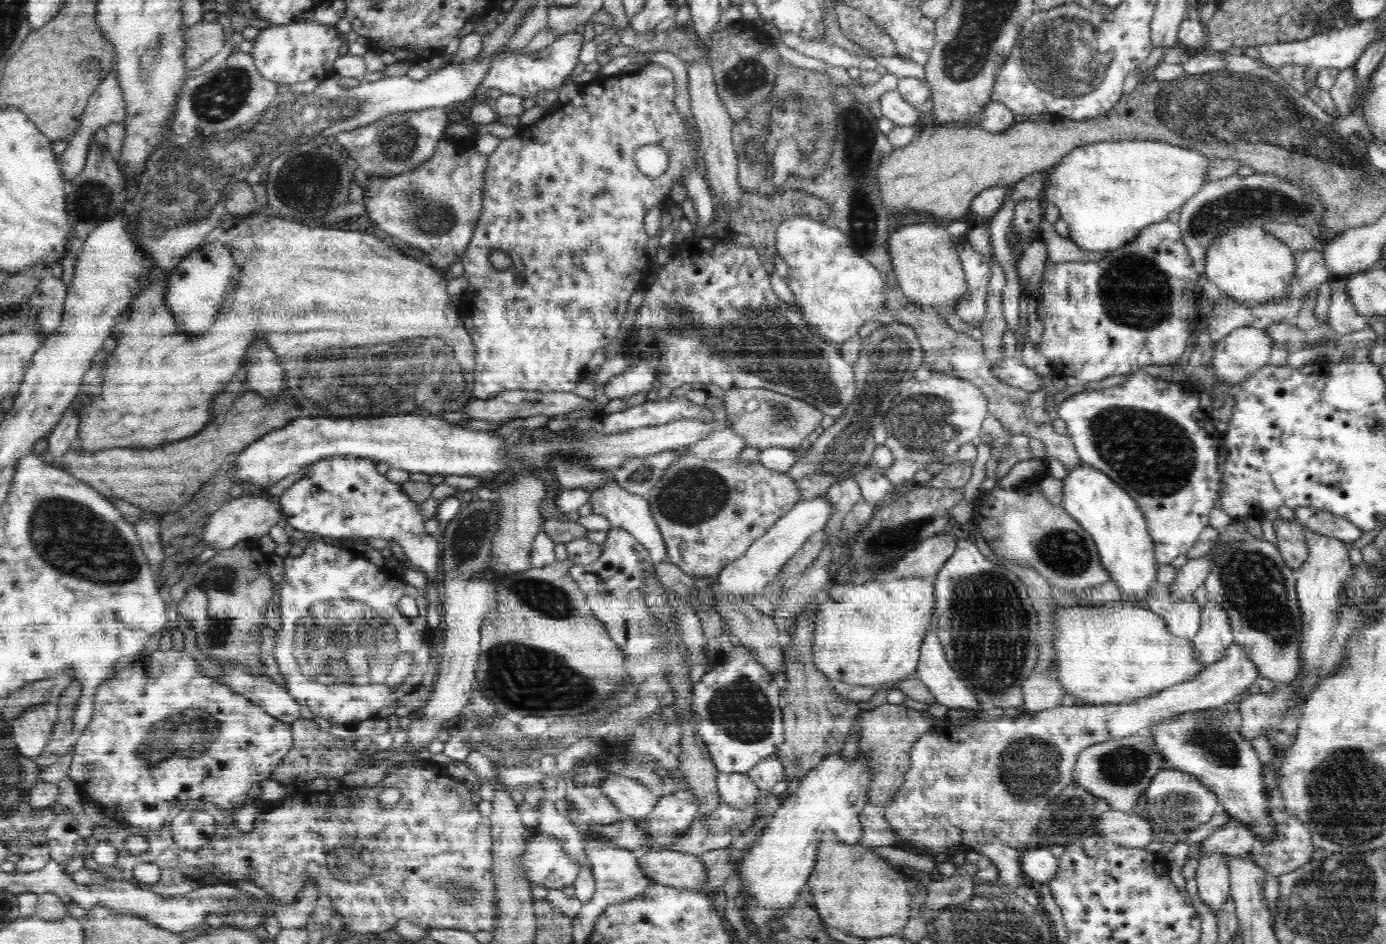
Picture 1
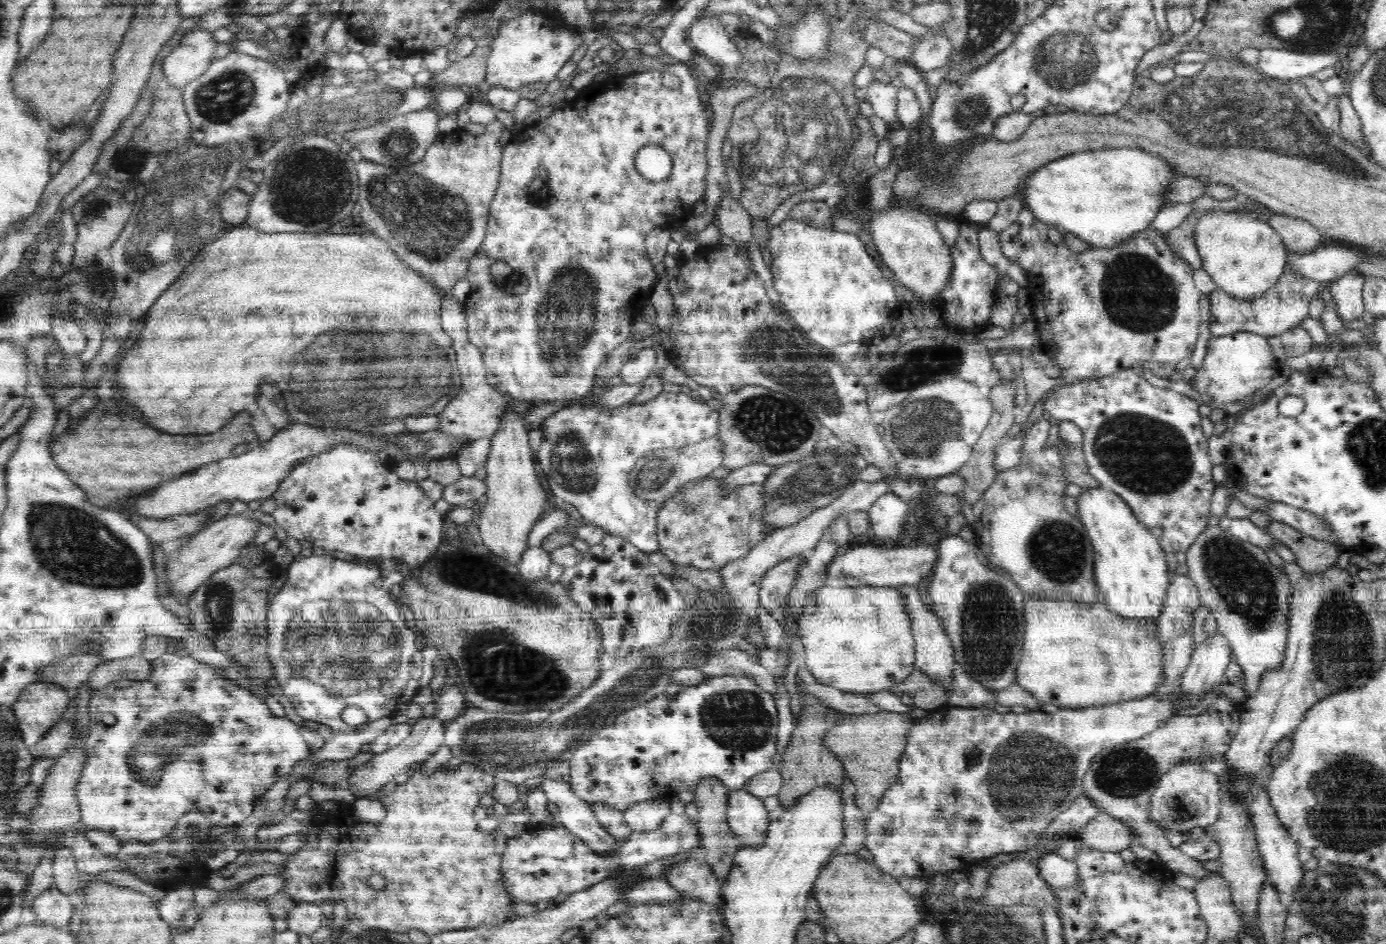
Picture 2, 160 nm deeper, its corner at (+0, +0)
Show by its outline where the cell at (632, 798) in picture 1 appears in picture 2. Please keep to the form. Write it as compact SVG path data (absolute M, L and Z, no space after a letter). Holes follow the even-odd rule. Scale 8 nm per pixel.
M654 798L654 800L630 806L628 810L624 810L623 815L635 832L650 832L650 830L656 830L670 813L672 809L667 800Z

